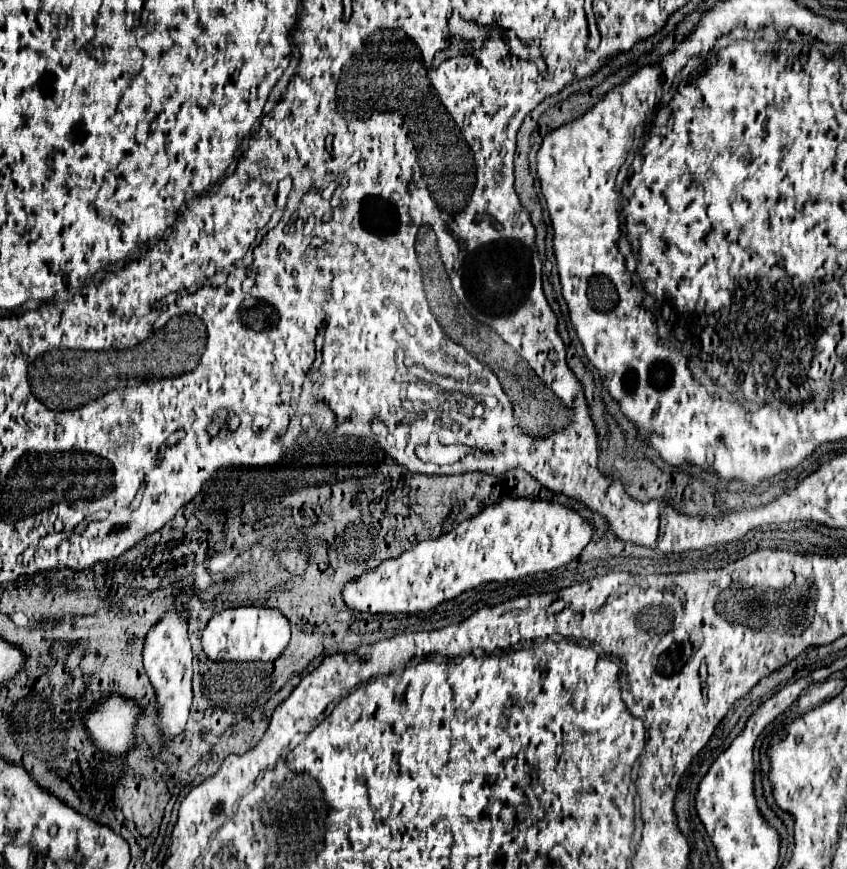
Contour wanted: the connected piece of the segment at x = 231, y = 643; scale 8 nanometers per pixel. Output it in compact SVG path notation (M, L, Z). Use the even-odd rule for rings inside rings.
M269 607L223 609L207 623L201 635L203 651L211 661L237 661L237 663L275 661L287 649L289 639L291 639L291 623L287 621L285 615L281 615L281 611Z

